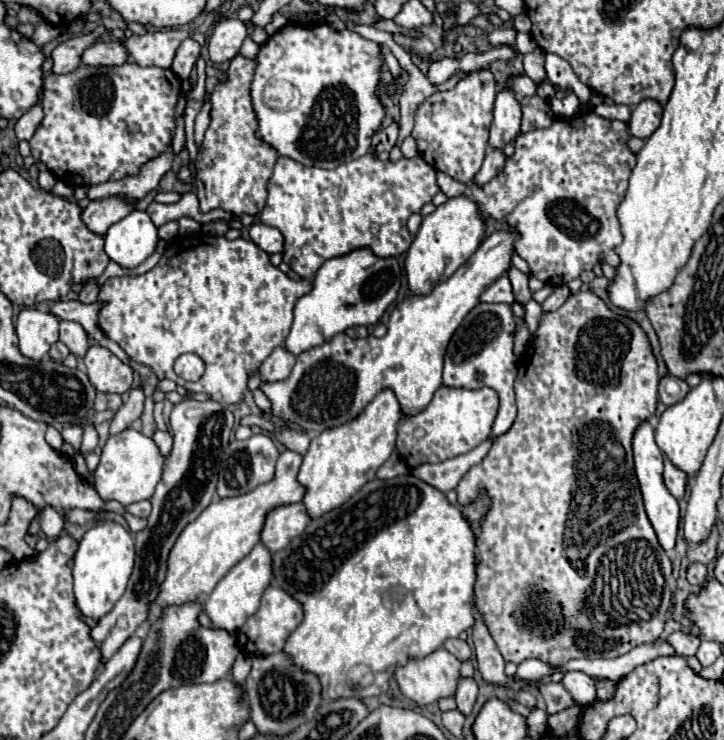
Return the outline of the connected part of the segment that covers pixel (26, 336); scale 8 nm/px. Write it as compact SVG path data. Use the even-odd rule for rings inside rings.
M25 308L15 322L15 332L21 354L31 360L41 360L51 344L59 340L59 320L49 312Z

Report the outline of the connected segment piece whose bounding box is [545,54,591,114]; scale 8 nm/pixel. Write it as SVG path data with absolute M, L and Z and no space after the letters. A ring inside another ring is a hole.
M547 54L545 58L545 72L547 72L547 80L557 86L559 90L567 90L567 92L575 92L581 100L583 106L583 114L589 110L591 106L591 88L585 86L577 74L573 72L573 68L559 58L557 54Z

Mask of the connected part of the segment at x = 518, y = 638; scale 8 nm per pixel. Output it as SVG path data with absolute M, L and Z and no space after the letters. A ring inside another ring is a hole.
M587 290L587 292L571 294L559 310L543 314L537 332L533 334L531 342L527 344L527 350L519 360L519 376L515 380L515 398L517 398L517 410L519 410L517 418L513 426L493 442L485 460L473 466L457 486L459 504L463 506L473 498L477 498L481 490L485 490L493 500L493 508L487 512L487 518L479 534L479 542L477 542L479 568L477 568L477 582L475 582L475 600L505 662L521 664L523 660L535 658L553 668L559 668L569 660L577 660L577 658L617 658L621 654L627 654L635 646L655 644L659 640L665 626L667 608L671 606L671 560L661 548L655 536L655 530L647 520L639 482L635 476L633 452L631 452L631 440L633 440L635 428L639 428L643 420L649 420L655 414L657 384L659 384L657 362L641 326L635 324L631 318L609 308L593 292ZM599 576L601 576L601 584L597 588L595 580ZM541 604L545 604L543 614L541 610L533 610Z

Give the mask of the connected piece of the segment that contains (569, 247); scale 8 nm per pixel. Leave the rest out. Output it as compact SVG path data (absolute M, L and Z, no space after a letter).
M597 114L555 120L549 128L519 134L515 140L515 154L505 162L505 168L481 188L471 184L467 194L477 202L483 220L493 218L503 222L519 236L515 240L515 252L529 264L535 278L551 286L567 284L569 280L579 278L583 270L591 270L601 254L607 256L607 262L609 256L615 260L613 248L621 244L615 210L625 196L627 178L635 166L635 154L629 152L627 138L629 132L623 122L605 120Z

